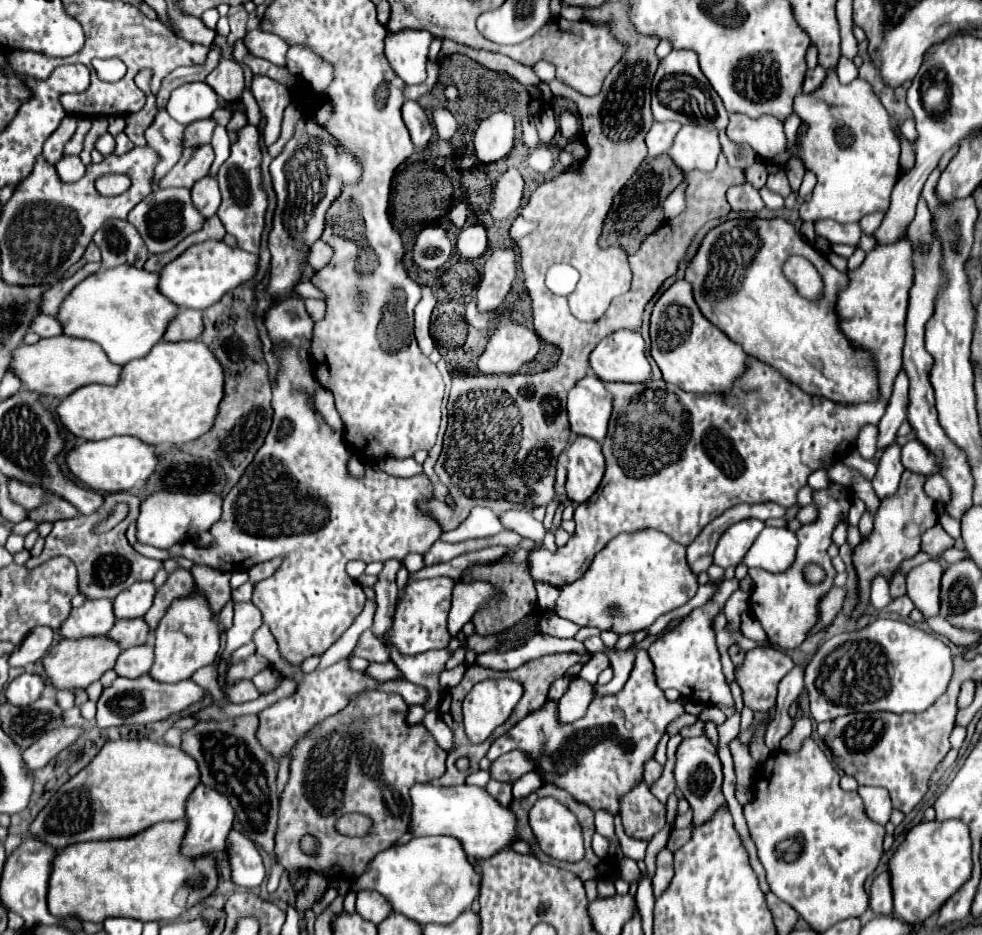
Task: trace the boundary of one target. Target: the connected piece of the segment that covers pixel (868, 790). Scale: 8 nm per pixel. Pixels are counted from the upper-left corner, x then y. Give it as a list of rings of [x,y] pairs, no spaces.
[[[859,787],[859,795],[863,799],[863,807],[869,819],[873,819],[879,825],[885,825],[891,815],[891,801],[889,793],[881,787]]]

